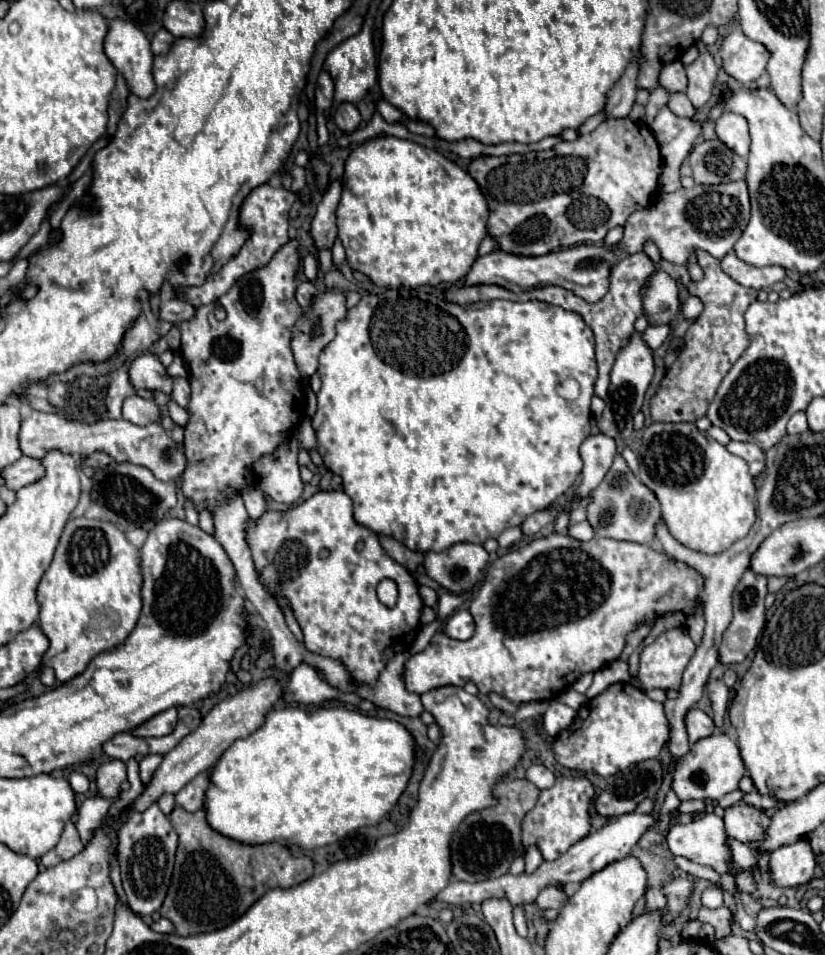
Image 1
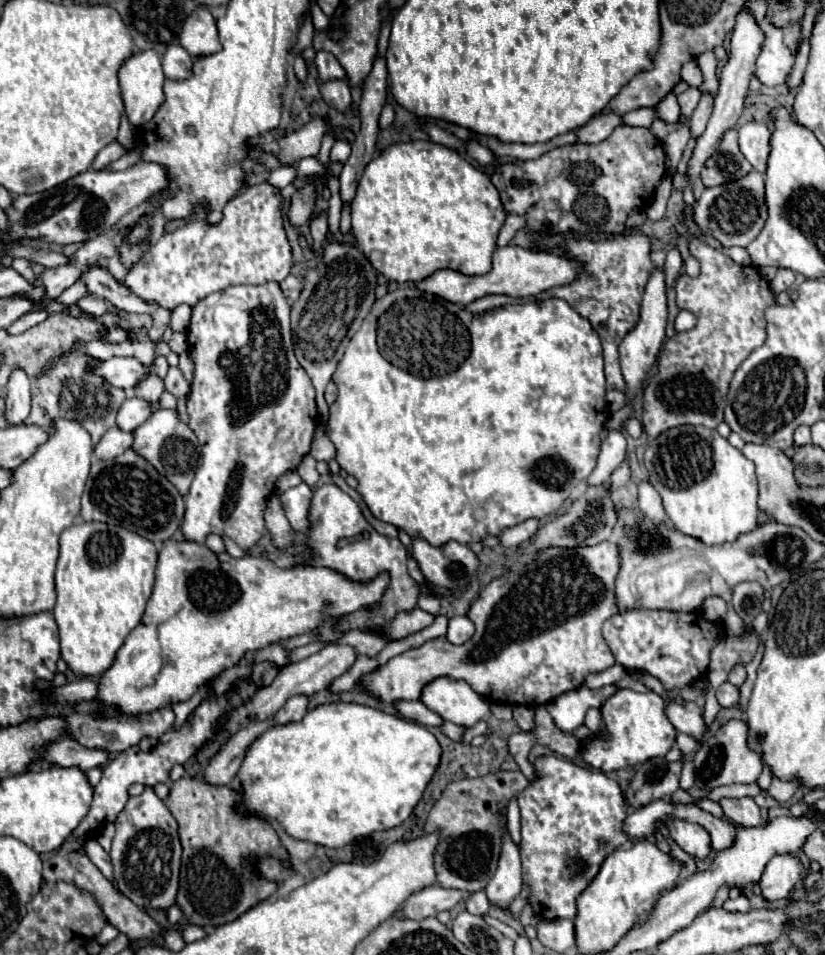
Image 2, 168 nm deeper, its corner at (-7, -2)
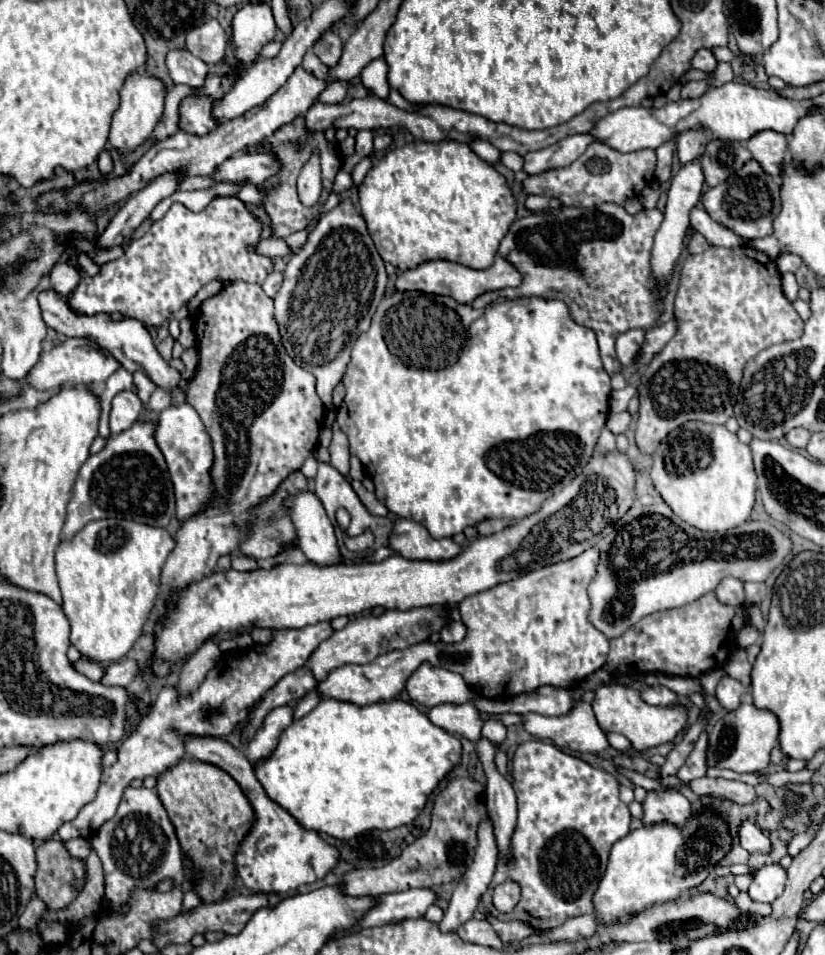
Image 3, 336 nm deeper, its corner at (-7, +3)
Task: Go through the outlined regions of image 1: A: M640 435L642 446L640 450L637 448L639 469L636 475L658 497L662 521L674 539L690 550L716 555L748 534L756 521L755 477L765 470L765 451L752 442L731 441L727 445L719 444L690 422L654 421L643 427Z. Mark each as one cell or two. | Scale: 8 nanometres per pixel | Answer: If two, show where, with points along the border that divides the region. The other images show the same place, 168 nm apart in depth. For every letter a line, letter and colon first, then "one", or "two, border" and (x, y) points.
A: two, border (725, 445), (730, 452), (738, 455), (747, 464), (748, 471), (754, 477)

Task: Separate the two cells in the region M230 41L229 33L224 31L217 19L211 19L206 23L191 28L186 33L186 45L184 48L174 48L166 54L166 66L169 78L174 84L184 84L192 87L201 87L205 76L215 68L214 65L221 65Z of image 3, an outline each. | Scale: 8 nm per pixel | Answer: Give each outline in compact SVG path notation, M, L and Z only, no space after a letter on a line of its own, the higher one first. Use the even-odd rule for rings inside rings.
M211 19L187 31L184 48L211 68L215 68L215 63L219 66L225 58L229 41L229 33L224 31L217 19Z
M174 48L166 54L166 66L169 78L174 84L201 87L205 76L212 70L201 59L192 55L187 48Z

